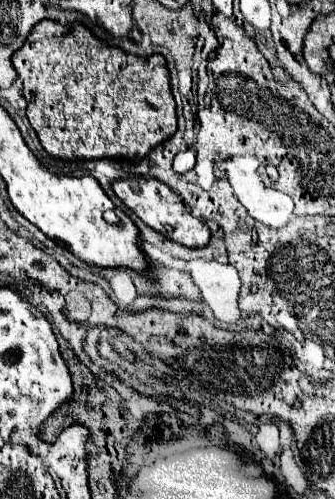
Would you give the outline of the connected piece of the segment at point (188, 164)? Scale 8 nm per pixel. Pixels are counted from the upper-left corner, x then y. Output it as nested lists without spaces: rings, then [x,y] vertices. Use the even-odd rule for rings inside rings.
[[[182,150],[182,152],[176,154],[172,168],[174,168],[176,174],[184,174],[184,172],[188,172],[188,170],[194,168],[194,162],[196,162],[196,152],[192,152],[192,150]]]

